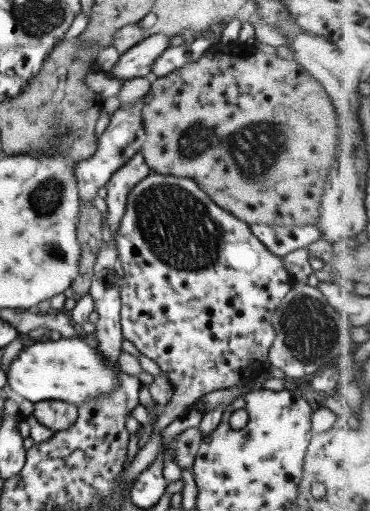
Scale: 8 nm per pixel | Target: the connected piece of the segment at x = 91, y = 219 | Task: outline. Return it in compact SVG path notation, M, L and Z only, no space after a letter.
M79 203L79 215L76 219L76 241L80 245L80 258L78 258L78 276L71 284L73 292L77 295L74 299L82 297L91 285L93 265L96 252L100 248L101 215L89 203Z

